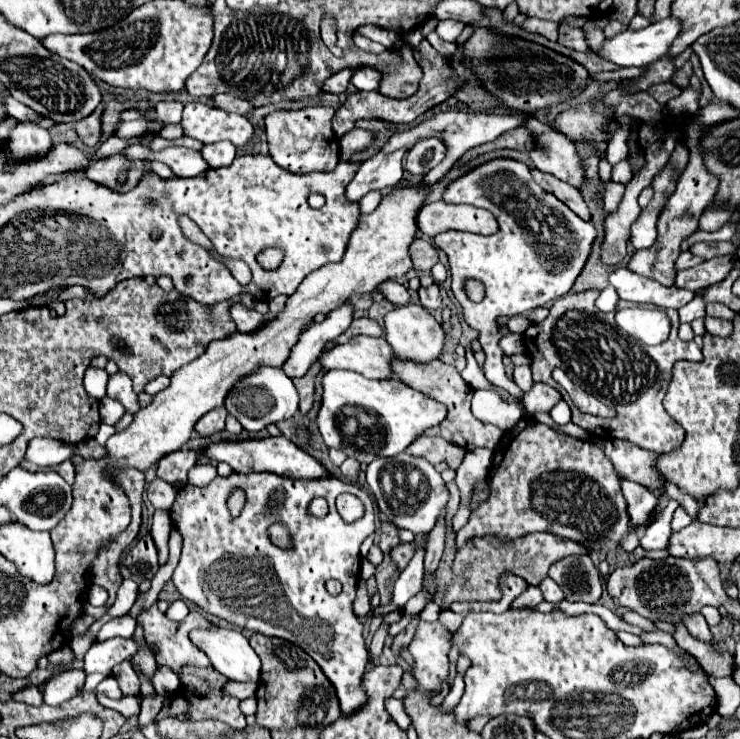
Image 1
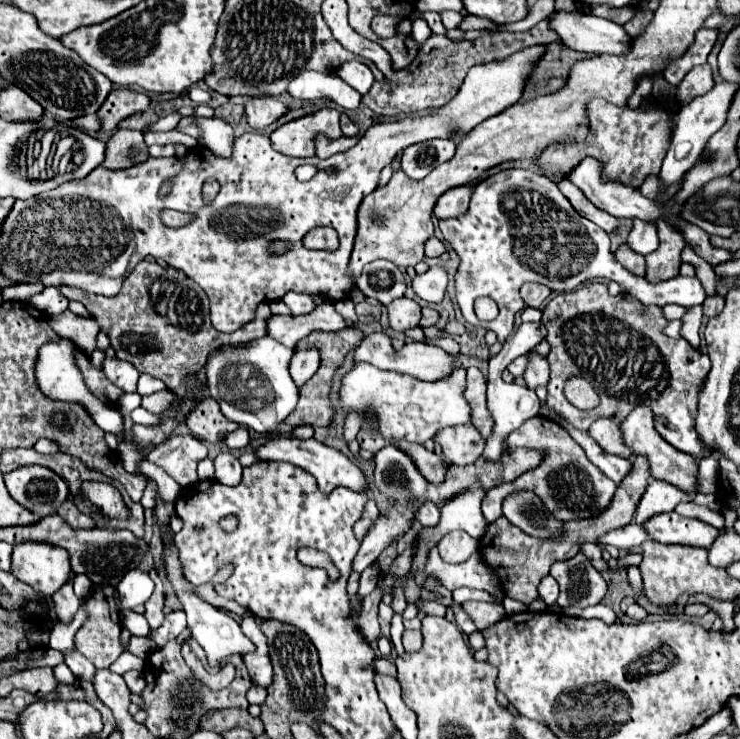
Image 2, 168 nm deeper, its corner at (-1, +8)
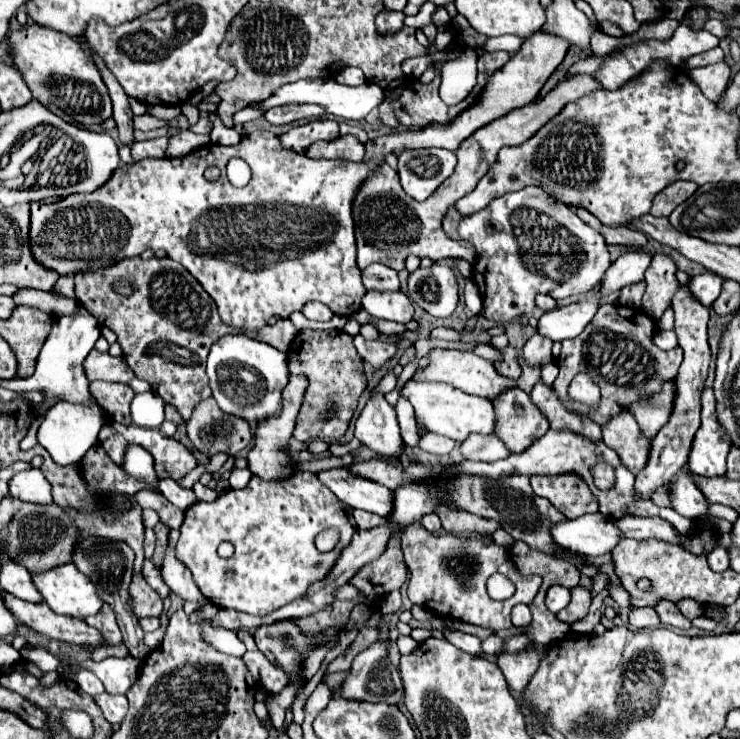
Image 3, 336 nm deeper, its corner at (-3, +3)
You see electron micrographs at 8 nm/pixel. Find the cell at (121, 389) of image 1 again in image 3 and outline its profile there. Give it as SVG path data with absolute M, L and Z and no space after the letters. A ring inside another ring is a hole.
M91 352L85 360L85 372L89 380L107 380L107 382L123 382L129 384L135 374L127 365L124 358L101 354L101 352Z

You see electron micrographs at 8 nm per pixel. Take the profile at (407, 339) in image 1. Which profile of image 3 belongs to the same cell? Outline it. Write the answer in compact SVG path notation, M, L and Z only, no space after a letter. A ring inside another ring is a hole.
M369 290L363 296L363 310L375 318L395 320L407 324L413 320L413 302L403 292L375 292Z

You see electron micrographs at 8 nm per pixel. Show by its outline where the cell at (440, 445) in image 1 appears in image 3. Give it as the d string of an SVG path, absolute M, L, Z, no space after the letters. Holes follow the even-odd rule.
M471 434L467 440L461 442L461 454L467 460L481 460L481 462L495 462L511 452L505 448L505 444L497 436L483 436L483 434Z

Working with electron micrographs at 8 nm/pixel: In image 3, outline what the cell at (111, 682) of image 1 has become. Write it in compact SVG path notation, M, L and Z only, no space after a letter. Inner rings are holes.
M81 670L81 672L79 672L77 676L73 676L71 680L77 682L79 688L81 688L83 692L87 692L89 696L97 696L97 694L103 694L103 692L105 692L103 682L101 682L93 672L89 672L89 670Z

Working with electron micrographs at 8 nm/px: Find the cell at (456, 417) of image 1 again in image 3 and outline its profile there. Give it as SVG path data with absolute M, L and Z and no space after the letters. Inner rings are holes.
M509 388L503 396L491 400L495 404L495 432L511 452L523 452L531 442L549 430L547 418L531 404L529 396L519 388ZM519 402L525 412L519 416L513 404Z

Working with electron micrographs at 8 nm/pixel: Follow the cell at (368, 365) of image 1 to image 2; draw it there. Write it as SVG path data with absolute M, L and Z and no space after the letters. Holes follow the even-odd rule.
M371 333L369 337L365 337L363 343L355 349L355 361L365 361L365 363L371 363L371 365L375 365L379 369L407 373L407 375L413 375L413 377L423 379L423 381L441 381L441 379L447 379L459 367L455 355L447 353L445 349L441 349L441 347L437 347L433 343L409 341L409 343L405 343L405 347L401 351L395 351L391 347L389 335L385 335L385 333Z

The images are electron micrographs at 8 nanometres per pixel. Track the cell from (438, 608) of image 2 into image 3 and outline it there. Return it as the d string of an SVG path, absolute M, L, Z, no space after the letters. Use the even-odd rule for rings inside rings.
M445 628L443 634L445 634L445 638L447 638L453 646L457 646L457 648L469 652L469 654L475 654L475 656L483 654L483 652L481 652L481 640L479 640L477 636L471 636L471 634L465 634L465 632L461 632L461 630L453 630L453 628Z

